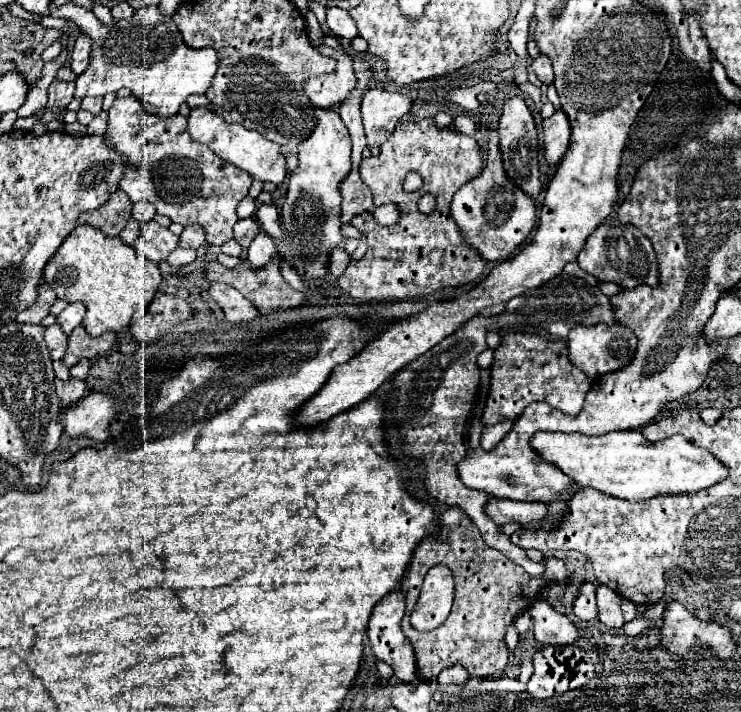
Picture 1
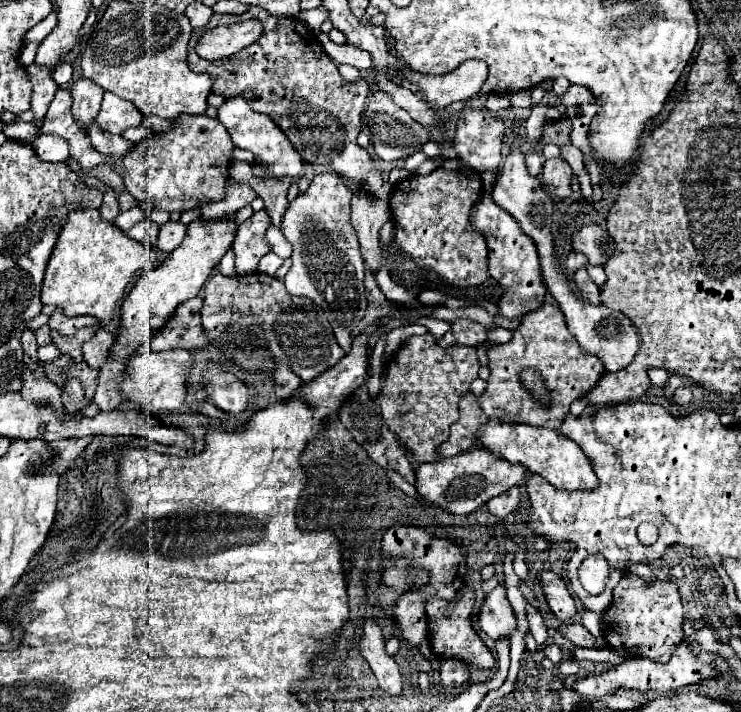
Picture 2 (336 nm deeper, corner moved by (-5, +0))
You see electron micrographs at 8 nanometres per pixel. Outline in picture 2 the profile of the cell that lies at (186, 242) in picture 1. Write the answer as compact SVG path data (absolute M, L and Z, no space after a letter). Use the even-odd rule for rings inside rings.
M168 220L164 226L160 226L160 234L158 234L158 242L156 248L170 254L176 246L180 246L180 242L186 236L186 226L182 222L174 222Z

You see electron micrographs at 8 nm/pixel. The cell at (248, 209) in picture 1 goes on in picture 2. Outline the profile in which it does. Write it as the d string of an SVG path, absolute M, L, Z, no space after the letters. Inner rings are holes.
M230 178L226 188L224 188L224 198L216 204L204 204L200 210L202 210L202 216L206 220L218 218L218 216L222 218L226 214L234 216L236 210L250 204L254 198L256 198L256 194L254 194L254 188L250 184L240 184L234 178Z

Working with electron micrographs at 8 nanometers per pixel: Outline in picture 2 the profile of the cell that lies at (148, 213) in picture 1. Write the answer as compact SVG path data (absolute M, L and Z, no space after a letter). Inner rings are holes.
M136 206L136 208L132 208L132 210L128 210L128 212L120 212L116 218L114 218L114 226L118 226L120 230L128 230L130 226L134 226L136 222L140 222L142 218L146 218L146 212L140 208L140 206Z

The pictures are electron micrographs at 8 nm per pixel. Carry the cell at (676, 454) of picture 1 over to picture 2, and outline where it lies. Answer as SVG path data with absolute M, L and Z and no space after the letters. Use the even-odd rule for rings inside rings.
M490 418L486 426L482 426L482 430L478 432L478 442L490 450L492 454L512 462L512 464L522 464L526 466L532 474L538 474L542 478L546 478L554 488L562 488L562 490L594 490L598 486L598 478L594 474L594 468L590 464L590 460L584 456L584 452L580 450L580 446L572 440L568 440L562 434L556 434L556 430L548 430L548 428L534 428L534 426L526 426L526 424L514 424L510 426L510 422L498 422L496 418Z

